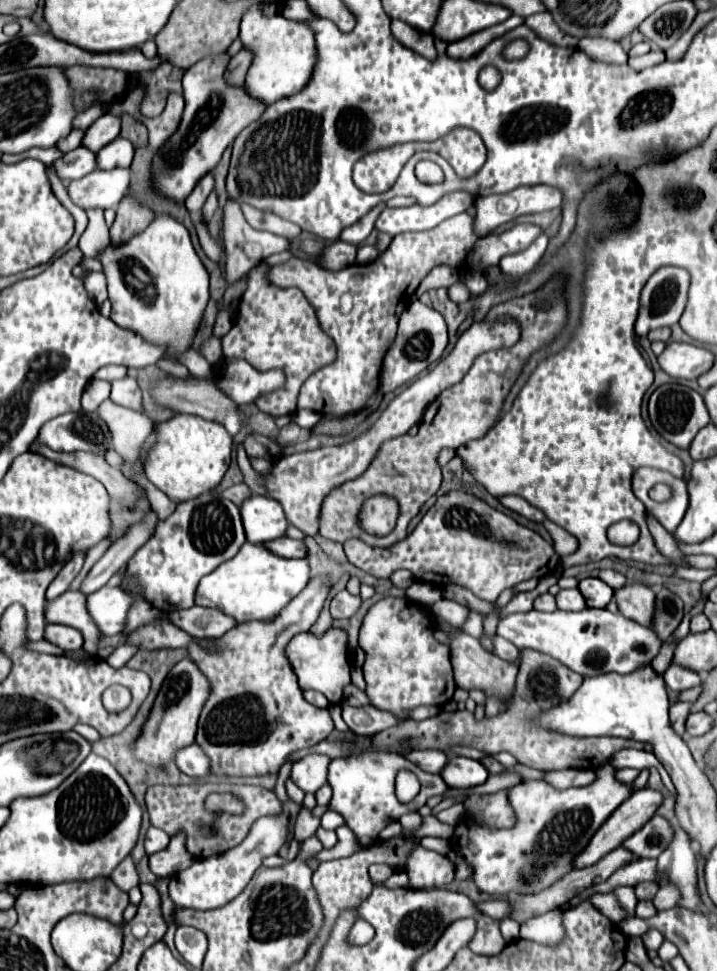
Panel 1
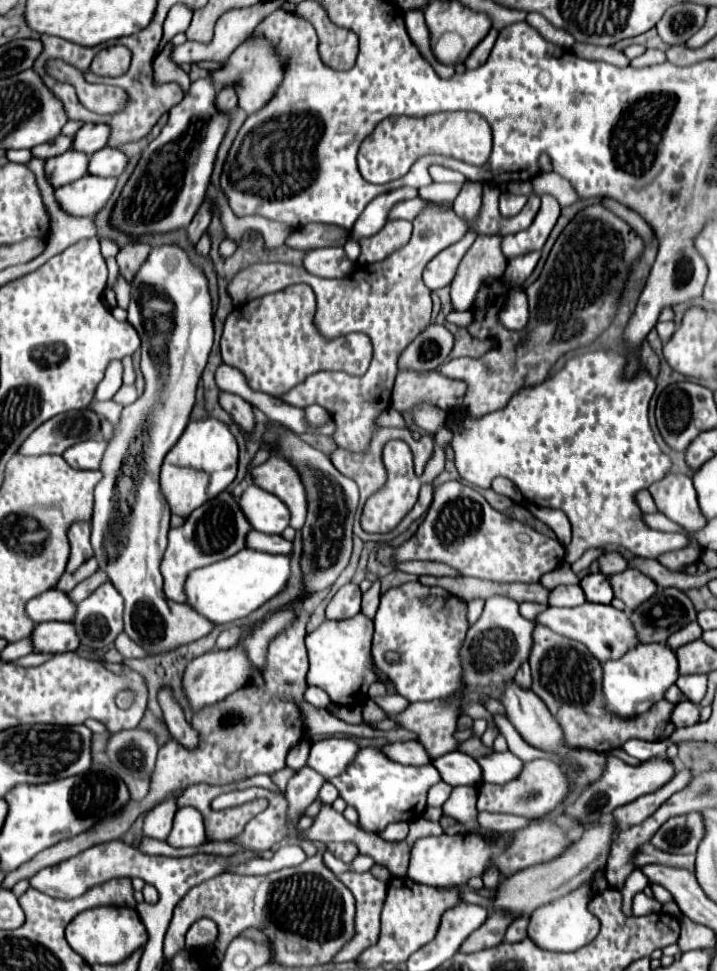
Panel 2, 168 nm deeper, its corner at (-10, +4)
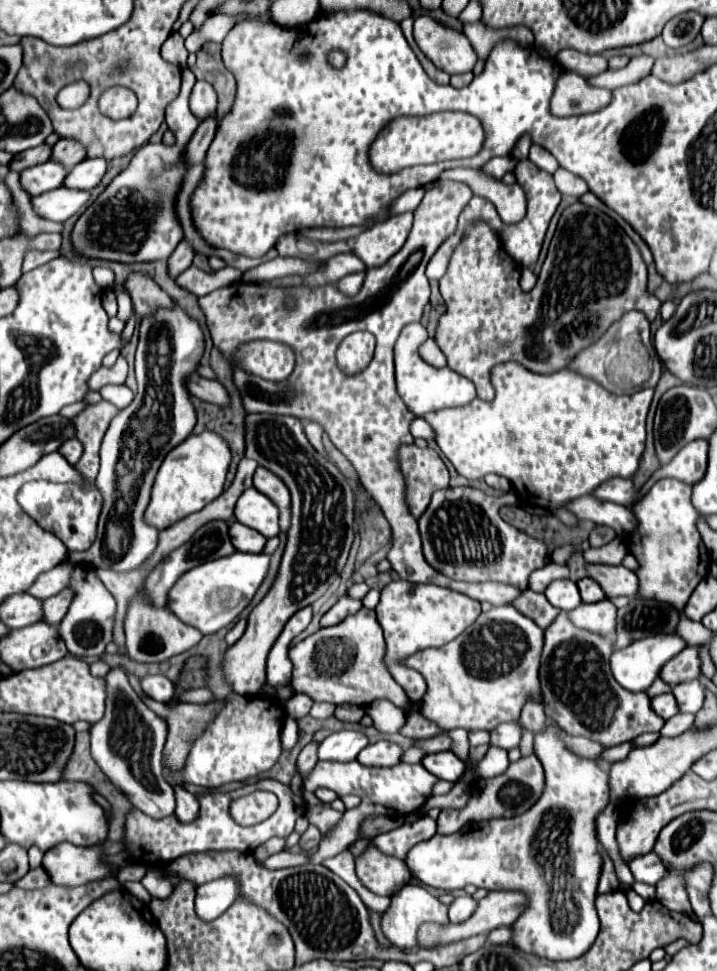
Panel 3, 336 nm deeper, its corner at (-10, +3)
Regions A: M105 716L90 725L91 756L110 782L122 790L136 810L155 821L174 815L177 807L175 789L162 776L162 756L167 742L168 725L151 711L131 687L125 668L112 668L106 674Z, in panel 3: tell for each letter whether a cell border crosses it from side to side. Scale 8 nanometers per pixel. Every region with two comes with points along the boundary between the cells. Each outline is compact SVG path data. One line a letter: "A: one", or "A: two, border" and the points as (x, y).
A: one

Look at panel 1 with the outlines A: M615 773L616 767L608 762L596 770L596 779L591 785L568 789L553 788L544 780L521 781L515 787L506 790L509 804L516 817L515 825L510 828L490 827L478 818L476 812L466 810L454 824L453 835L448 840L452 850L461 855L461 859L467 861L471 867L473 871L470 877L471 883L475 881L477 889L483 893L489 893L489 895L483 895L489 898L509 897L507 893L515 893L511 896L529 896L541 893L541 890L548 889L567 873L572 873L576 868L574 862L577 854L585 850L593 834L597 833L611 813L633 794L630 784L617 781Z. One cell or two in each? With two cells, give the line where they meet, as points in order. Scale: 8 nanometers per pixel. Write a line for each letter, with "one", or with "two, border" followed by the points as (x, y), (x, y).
A: one

